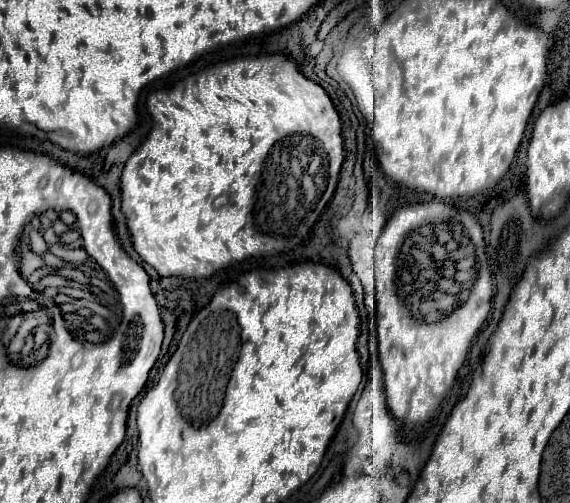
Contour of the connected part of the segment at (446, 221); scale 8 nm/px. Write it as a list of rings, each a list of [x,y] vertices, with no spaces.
[[[432,200],[432,202],[424,202],[424,204],[406,204],[402,208],[398,208],[390,220],[386,222],[380,238],[378,238],[378,246],[376,246],[376,300],[378,300],[378,350],[380,350],[380,364],[382,364],[382,372],[384,372],[384,386],[386,386],[386,398],[388,398],[388,408],[392,412],[394,418],[402,420],[404,424],[422,424],[428,422],[438,404],[442,402],[442,398],[446,396],[446,392],[452,388],[456,372],[460,370],[462,362],[466,360],[468,348],[472,338],[476,336],[476,332],[480,330],[480,326],[484,324],[488,312],[490,312],[490,300],[492,300],[492,278],[490,272],[486,268],[486,260],[482,254],[484,248],[484,232],[482,226],[478,224],[478,220],[466,212],[460,210],[444,200]]]

